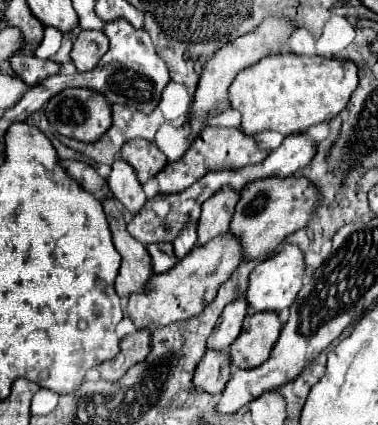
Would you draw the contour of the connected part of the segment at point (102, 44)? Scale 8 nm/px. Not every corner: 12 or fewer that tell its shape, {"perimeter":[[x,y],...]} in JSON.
{"perimeter":[[81,31],[71,51],[79,73],[107,53],[103,31]]}

